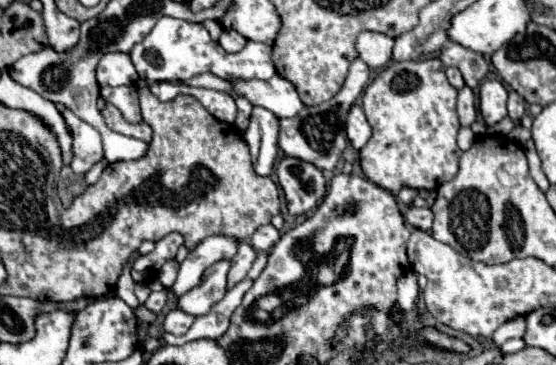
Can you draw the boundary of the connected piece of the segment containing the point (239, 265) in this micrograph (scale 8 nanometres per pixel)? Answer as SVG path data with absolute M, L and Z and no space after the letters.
M240 243L238 253L232 257L232 267L228 271L228 287L234 287L236 283L240 283L246 277L254 259L256 259L256 251L250 245Z

